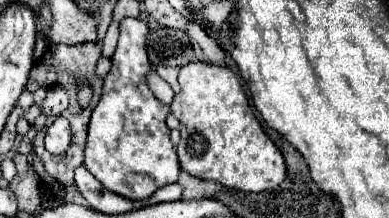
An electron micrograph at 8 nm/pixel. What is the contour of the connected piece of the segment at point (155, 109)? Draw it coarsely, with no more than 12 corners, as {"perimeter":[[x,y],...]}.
{"perimeter":[[120,24],[84,166],[146,200],[178,182],[170,110],[146,86],[148,26]]}

